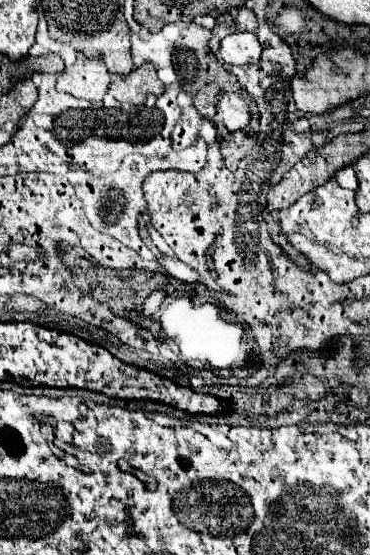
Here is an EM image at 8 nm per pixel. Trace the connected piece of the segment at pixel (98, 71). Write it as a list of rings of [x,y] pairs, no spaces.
[[[77,53],[75,65],[71,65],[65,73],[61,73],[57,89],[99,103],[109,83],[111,83],[111,73],[107,71],[101,59],[89,59],[83,53]]]

